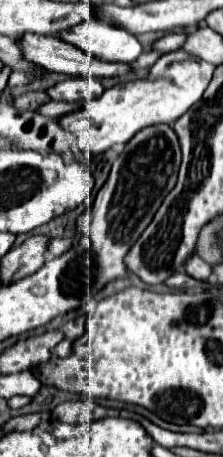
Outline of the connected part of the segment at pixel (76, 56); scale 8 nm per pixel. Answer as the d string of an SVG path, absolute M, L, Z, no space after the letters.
M24 34L22 54L30 62L38 62L50 72L62 72L70 76L86 76L86 78L102 78L102 76L128 76L132 72L130 64L120 62L104 62L88 56L80 48L58 40L56 36L36 36Z

